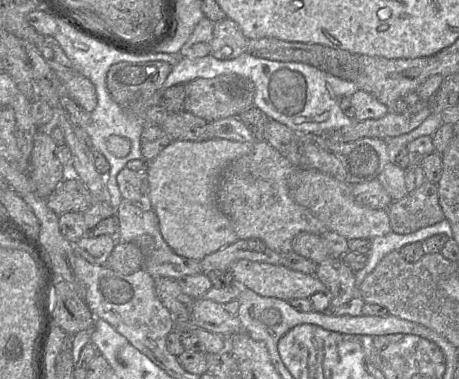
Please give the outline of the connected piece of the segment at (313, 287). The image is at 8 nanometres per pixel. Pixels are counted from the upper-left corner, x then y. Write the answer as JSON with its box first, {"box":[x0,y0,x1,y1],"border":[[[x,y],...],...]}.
{"box":[228,259,326,301],"border":[[[242,259],[233,263],[228,271],[241,287],[261,296],[286,301],[309,298],[326,289],[316,275],[291,270],[281,264],[273,265]]]}

